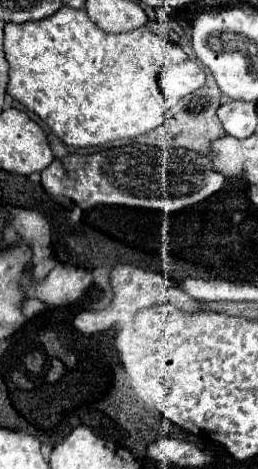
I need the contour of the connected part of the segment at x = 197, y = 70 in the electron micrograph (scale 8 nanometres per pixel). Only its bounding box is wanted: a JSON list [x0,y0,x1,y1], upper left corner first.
[158,60,206,102]

